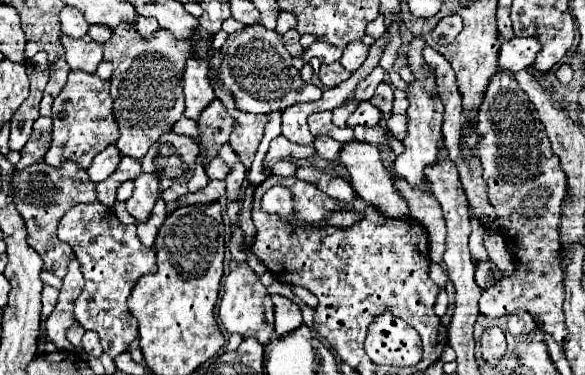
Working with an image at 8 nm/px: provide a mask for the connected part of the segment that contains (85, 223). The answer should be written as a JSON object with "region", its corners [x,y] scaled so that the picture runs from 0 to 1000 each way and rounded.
{"region":[[[169,539],[125,549],[104,581],[97,635],[125,661],[145,736],[138,789],[128,800],[128,853],[145,880],[169,891],[173,923],[190,955],[217,939],[221,917],[234,901],[234,853],[217,827],[217,795],[244,731],[265,725],[262,661],[241,651],[231,597],[207,597],[197,565]]]}

